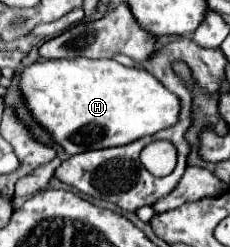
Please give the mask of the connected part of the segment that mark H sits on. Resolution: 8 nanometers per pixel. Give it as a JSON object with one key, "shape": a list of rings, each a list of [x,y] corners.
{"shape":[[[39,60],[21,72],[19,92],[23,94],[25,106],[31,118],[59,144],[69,156],[87,150],[99,150],[109,146],[123,146],[137,138],[151,136],[177,122],[179,98],[171,94],[155,76],[143,72],[143,68],[127,68],[115,60]]]}

